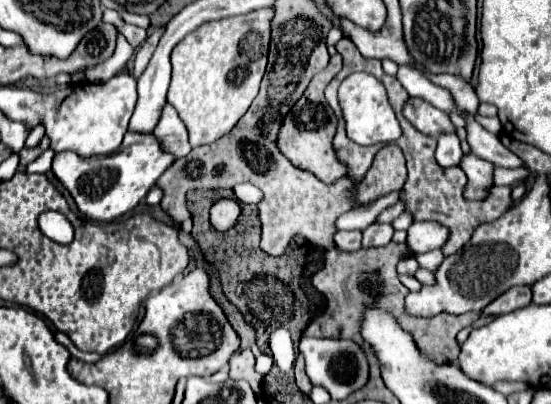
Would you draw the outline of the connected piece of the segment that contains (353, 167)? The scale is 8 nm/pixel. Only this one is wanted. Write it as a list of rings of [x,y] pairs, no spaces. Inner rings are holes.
[[[343,124],[337,126],[337,132],[333,136],[333,148],[335,154],[339,156],[339,162],[343,166],[347,166],[347,178],[353,182],[353,192],[355,186],[363,180],[363,174],[367,174],[367,170],[373,164],[375,154],[381,150],[381,146],[359,146],[353,140],[349,140],[343,132]]]

